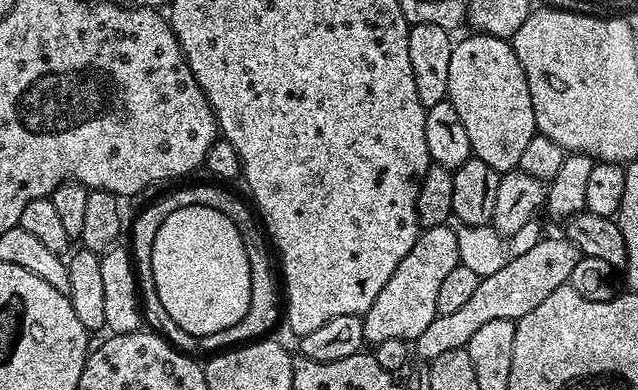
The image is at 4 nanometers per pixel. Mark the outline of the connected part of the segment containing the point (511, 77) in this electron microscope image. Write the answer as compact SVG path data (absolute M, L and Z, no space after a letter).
M478 31L471 35L452 44L447 100L461 115L473 156L501 175L510 173L519 167L529 139L537 136L529 83L508 38Z

